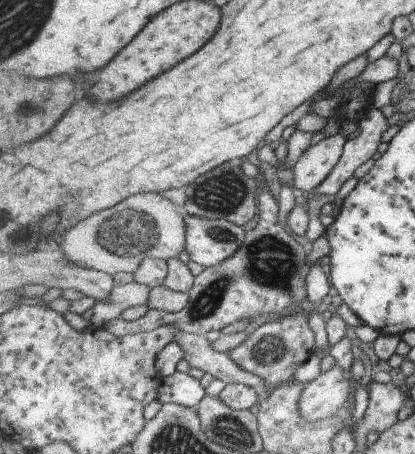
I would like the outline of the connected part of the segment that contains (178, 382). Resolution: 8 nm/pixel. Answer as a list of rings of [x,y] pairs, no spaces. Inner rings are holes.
[[[176,372],[173,376],[164,379],[161,387],[160,401],[166,403],[177,403],[184,407],[197,409],[205,395],[207,395],[207,378],[197,380],[191,374]]]

